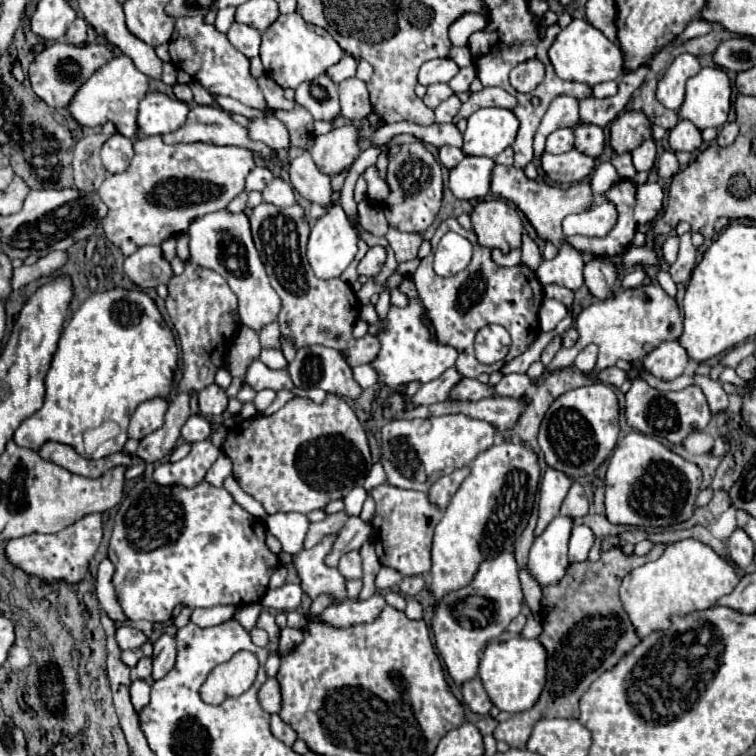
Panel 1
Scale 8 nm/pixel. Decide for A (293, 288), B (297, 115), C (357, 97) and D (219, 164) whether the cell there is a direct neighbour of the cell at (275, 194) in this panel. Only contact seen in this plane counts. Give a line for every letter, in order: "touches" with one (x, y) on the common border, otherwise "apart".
A: touches (279, 206)
B: apart
C: apart
D: apart

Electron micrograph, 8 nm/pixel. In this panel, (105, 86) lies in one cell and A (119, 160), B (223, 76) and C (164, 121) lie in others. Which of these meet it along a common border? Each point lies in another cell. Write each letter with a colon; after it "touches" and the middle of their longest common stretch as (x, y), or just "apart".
A: touches (124, 136)
B: apart
C: touches (137, 115)

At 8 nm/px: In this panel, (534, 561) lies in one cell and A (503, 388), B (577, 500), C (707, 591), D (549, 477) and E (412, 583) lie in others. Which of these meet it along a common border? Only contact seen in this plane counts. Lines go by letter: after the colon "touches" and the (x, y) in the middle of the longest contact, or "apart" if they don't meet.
A: apart
B: touches (567, 515)
C: apart
D: touches (547, 524)
E: apart

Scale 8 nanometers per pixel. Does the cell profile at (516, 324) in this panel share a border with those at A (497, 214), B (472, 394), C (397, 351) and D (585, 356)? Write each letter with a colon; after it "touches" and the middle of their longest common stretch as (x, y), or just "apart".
A: touches (478, 242)
B: touches (470, 377)
C: touches (418, 296)
D: apart

